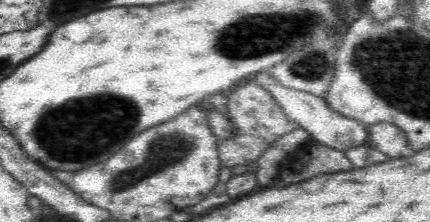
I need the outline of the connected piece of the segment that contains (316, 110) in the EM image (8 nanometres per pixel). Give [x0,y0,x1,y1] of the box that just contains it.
[253,70,369,152]

